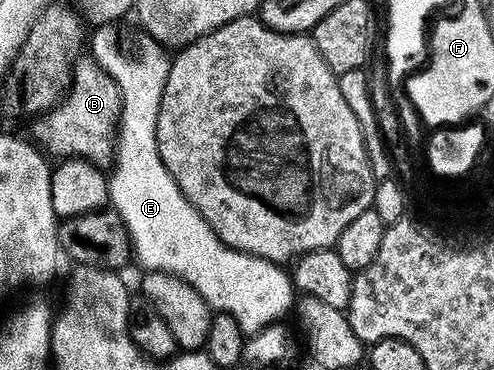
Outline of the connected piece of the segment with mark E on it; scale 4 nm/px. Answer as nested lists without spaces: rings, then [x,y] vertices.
[[[103,32],[94,33],[96,34],[93,37],[91,34],[90,37],[91,56],[100,64],[100,68],[114,78],[120,89],[120,120],[114,134],[114,160],[107,174],[108,199],[111,208],[121,216],[128,229],[135,260],[140,260],[145,265],[145,270],[172,273],[190,283],[190,287],[194,287],[194,291],[198,291],[198,295],[206,299],[213,311],[230,314],[245,335],[257,333],[260,329],[279,322],[286,318],[284,316],[287,313],[289,316],[294,305],[294,286],[289,270],[283,264],[231,249],[229,245],[222,243],[218,235],[214,235],[206,219],[202,219],[200,212],[182,195],[178,183],[170,175],[170,171],[166,171],[158,155],[156,124],[162,103],[162,91],[170,75],[172,57],[164,54],[163,47],[159,45],[161,42],[155,37],[141,36],[141,41],[136,45],[136,53],[126,53],[122,49],[116,49],[110,38],[100,34]]]

